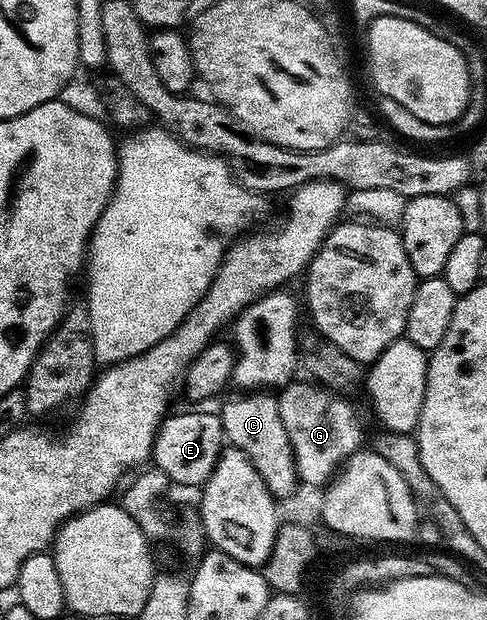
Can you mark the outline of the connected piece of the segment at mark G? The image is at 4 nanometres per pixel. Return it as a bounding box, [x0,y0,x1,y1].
[279,382,364,486]

